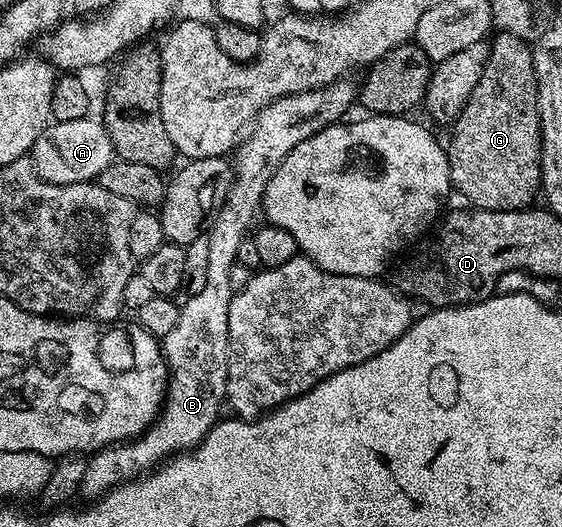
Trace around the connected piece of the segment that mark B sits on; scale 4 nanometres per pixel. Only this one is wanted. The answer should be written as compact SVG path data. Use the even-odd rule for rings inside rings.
M341 78L324 88L314 88L310 92L295 92L278 98L266 105L252 121L246 135L234 149L236 160L234 159L232 170L232 185L228 188L226 198L216 209L213 222L206 233L210 246L202 290L198 294L187 297L180 304L178 322L174 326L174 330L170 330L170 334L166 334L162 338L164 360L168 363L168 390L164 398L164 407L160 409L160 415L156 417L155 422L141 436L136 436L132 440L121 440L119 444L111 444L110 447L102 448L99 452L91 453L87 457L85 474L82 476L79 489L83 495L88 495L88 498L99 498L116 485L151 472L169 456L195 448L201 438L221 419L220 404L222 408L226 400L224 391L228 381L228 319L230 318L230 302L234 295L230 288L230 270L237 263L238 246L242 243L242 238L253 231L252 219L261 211L270 178L276 173L278 166L286 158L286 154L290 154L290 150L294 150L294 146L298 146L298 142L306 142L306 138L310 138L321 128L327 128L328 125L337 123L343 117L340 115L351 104L355 105L357 100L357 85L355 83L352 85L348 78Z

